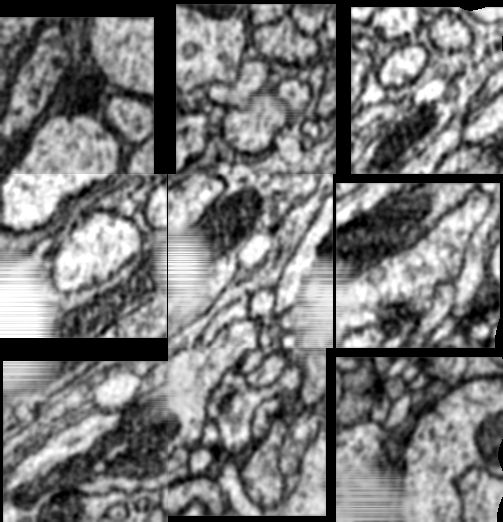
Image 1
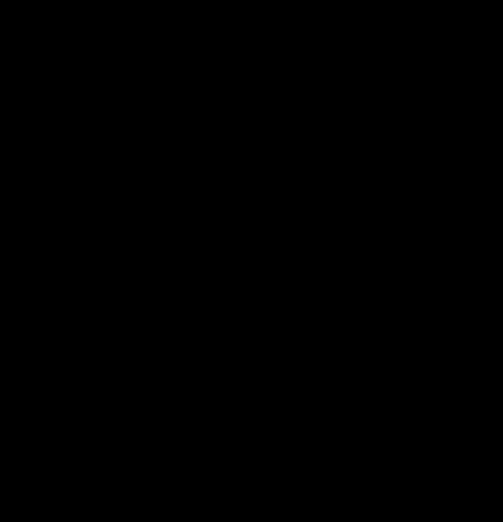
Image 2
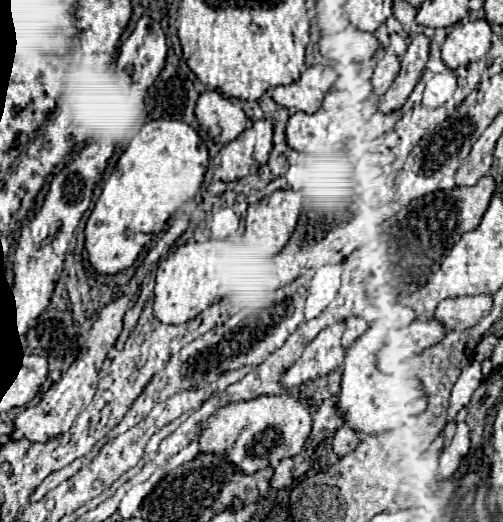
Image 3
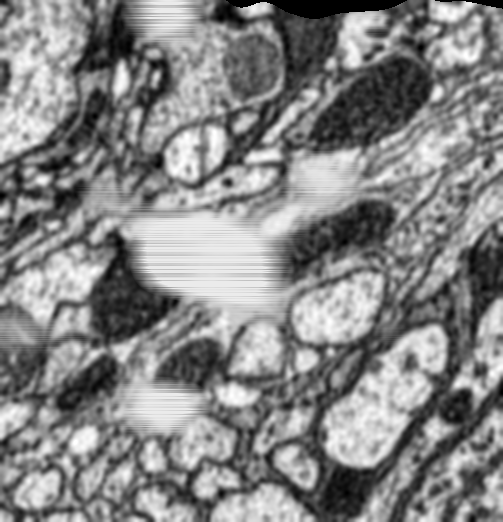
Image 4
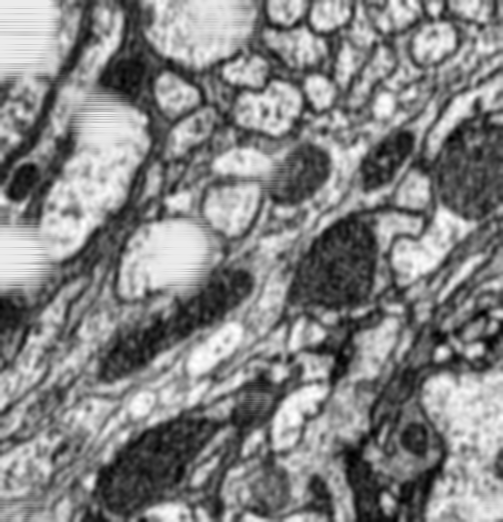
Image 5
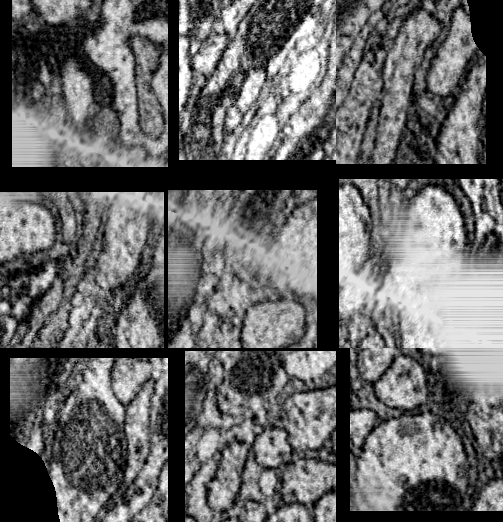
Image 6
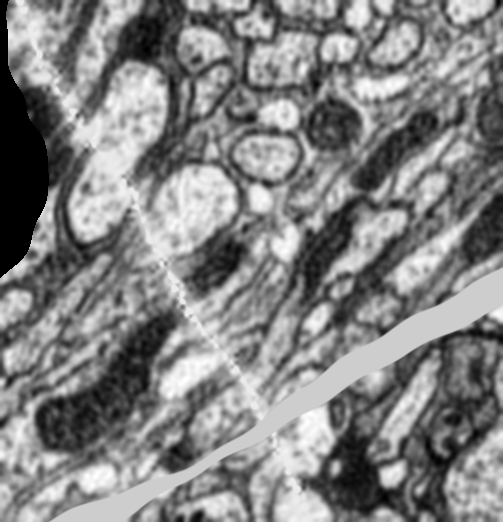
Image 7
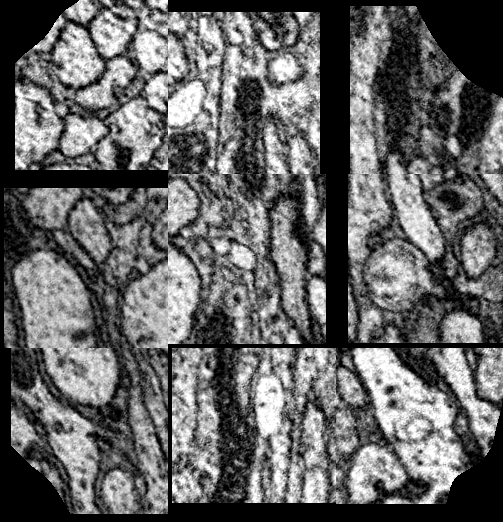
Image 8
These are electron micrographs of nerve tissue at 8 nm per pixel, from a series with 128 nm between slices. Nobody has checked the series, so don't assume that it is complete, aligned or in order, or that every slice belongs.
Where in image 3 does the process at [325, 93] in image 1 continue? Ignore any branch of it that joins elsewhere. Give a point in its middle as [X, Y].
[417, 55]

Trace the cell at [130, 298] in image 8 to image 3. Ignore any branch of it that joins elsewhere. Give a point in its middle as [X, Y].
[198, 274]

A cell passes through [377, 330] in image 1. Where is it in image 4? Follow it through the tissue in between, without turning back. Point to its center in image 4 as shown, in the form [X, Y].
[236, 180]

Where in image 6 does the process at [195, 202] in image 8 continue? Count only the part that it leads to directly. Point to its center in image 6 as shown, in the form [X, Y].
[271, 324]

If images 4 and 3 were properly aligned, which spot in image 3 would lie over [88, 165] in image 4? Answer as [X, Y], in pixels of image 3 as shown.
[467, 372]

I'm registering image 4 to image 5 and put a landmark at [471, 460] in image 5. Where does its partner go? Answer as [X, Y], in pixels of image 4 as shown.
[47, 70]

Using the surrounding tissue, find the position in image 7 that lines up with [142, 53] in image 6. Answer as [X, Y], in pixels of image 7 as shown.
[324, 464]

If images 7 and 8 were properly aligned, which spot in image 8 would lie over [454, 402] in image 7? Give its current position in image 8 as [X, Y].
[466, 240]

